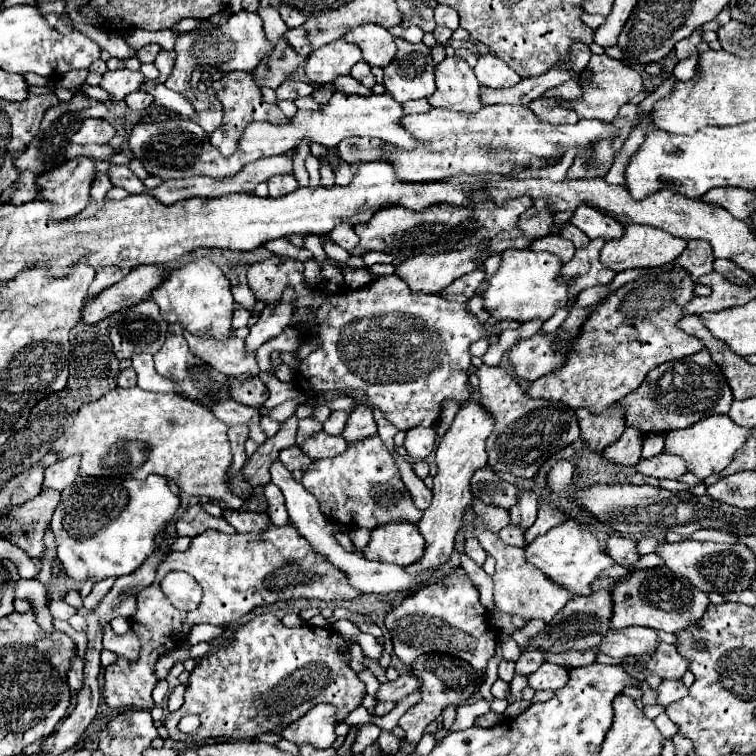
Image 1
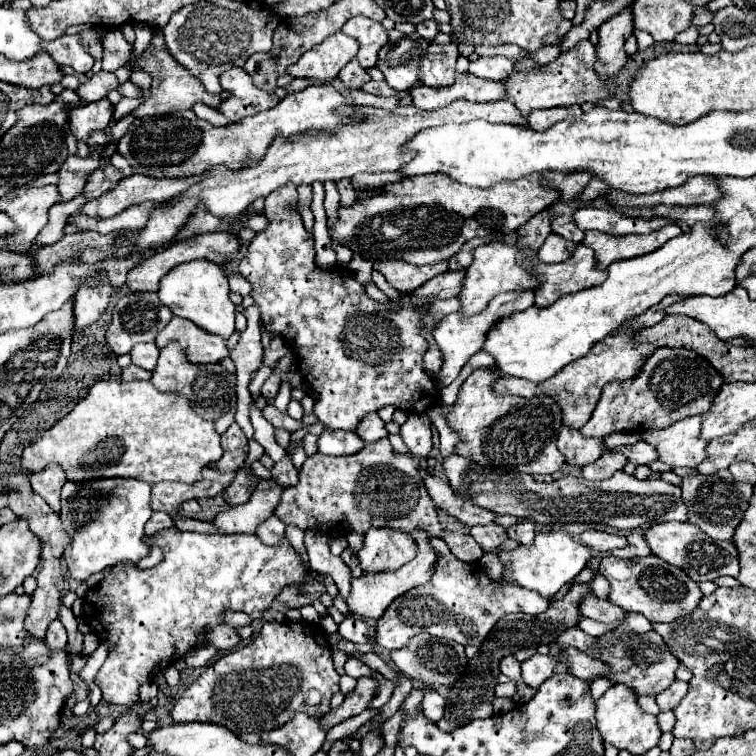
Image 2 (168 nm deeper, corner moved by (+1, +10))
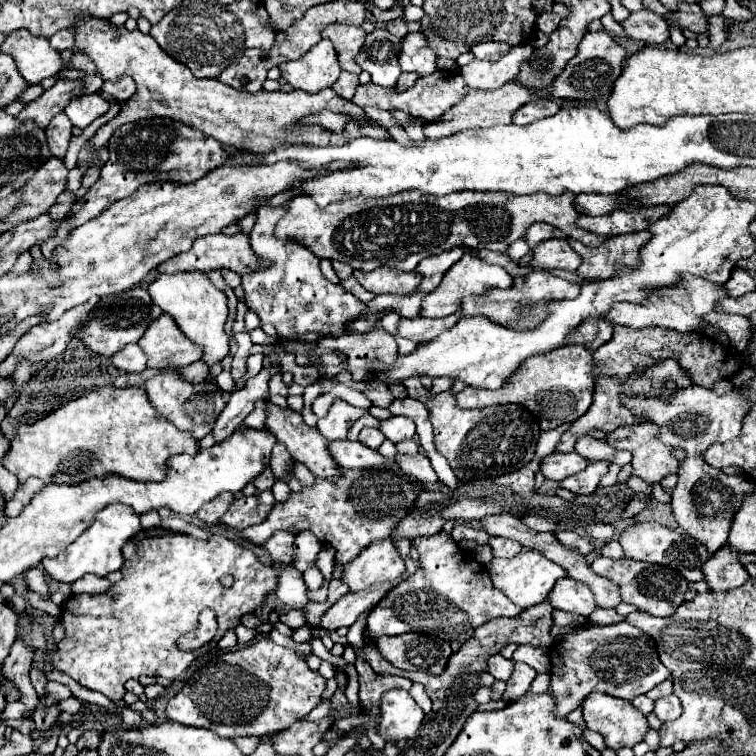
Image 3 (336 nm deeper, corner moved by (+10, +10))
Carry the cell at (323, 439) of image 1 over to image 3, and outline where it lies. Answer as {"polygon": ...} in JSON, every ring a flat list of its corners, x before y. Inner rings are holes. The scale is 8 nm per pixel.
{"polygon":[[343,439,343,441,329,441,329,453,331,457,337,461,337,465,341,467,357,467,357,469,393,469,395,473,401,473,399,467,381,457,377,451,361,445,359,441,349,441,349,439]]}

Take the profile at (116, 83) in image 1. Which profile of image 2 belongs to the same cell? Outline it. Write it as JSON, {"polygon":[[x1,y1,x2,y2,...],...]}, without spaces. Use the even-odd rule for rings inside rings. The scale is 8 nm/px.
{"polygon":[[100,71,96,75,92,75,84,85,80,85,76,89,76,95,84,101,84,103,92,103,92,101,100,101,106,97,108,91,118,87,118,79,114,73,108,71]]}

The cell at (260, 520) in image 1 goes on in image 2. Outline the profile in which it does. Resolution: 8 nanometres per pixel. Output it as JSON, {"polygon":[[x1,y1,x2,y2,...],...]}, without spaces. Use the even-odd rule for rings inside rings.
{"polygon":[[272,515,270,519,266,519,266,521,258,527,256,535,258,535,260,541,266,543,266,545,280,545,282,539,286,537,286,525,284,525,278,517]]}

